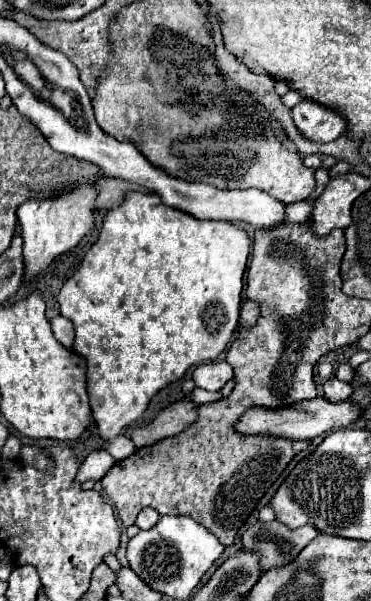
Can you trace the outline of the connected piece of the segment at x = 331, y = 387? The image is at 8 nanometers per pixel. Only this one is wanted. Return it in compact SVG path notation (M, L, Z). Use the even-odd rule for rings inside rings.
M331 376L331 378L323 384L323 392L325 392L325 398L327 398L327 400L331 400L331 402L343 402L343 400L347 400L347 398L351 396L353 388L351 388L351 384L341 382L339 378Z

